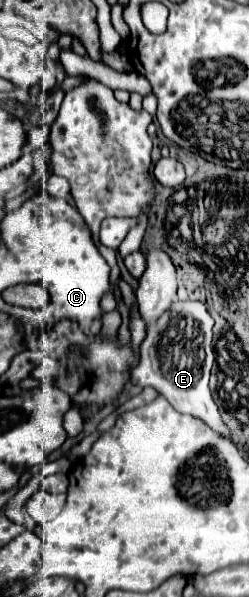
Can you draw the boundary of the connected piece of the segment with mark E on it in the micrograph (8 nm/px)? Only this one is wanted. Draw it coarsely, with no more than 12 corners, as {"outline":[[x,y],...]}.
{"outline":[[173,302],[131,382],[231,440],[209,390],[213,318]]}

